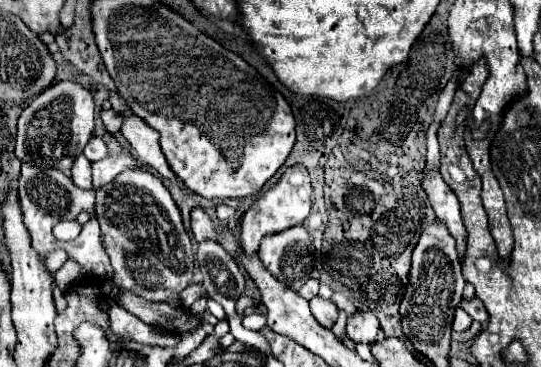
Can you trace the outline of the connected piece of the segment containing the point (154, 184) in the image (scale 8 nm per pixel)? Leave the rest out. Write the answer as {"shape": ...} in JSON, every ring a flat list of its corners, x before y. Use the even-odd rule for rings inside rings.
{"shape":[[143,169,123,171,111,183,99,187,95,195,95,217,101,227,103,247,115,269,115,285,147,301,167,301,179,295,193,281,193,251,181,211,163,181],[147,219,161,219,161,225,147,225],[147,261,149,273,141,273]]}

